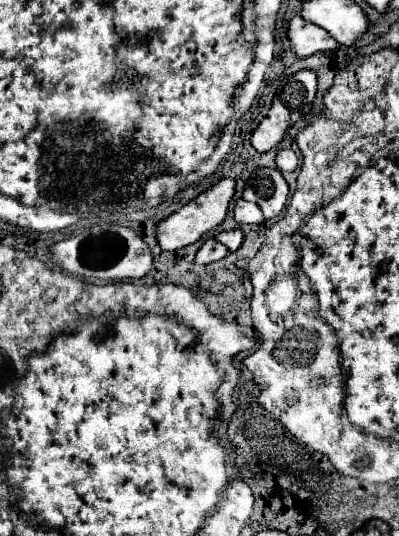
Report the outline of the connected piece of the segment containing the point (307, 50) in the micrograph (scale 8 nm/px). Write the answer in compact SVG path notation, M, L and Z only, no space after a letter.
M293 16L289 22L289 40L299 58L313 56L317 52L335 52L339 44L319 26L307 22L303 16Z

